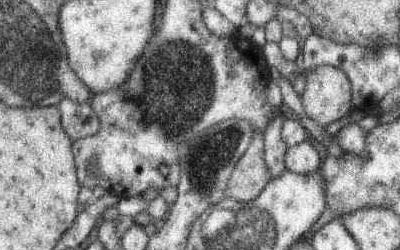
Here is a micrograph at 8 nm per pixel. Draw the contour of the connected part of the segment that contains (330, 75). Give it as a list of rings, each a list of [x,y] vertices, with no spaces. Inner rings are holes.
[[[320,65],[303,73],[306,85],[301,98],[310,119],[326,128],[354,110],[352,85],[344,71]]]

